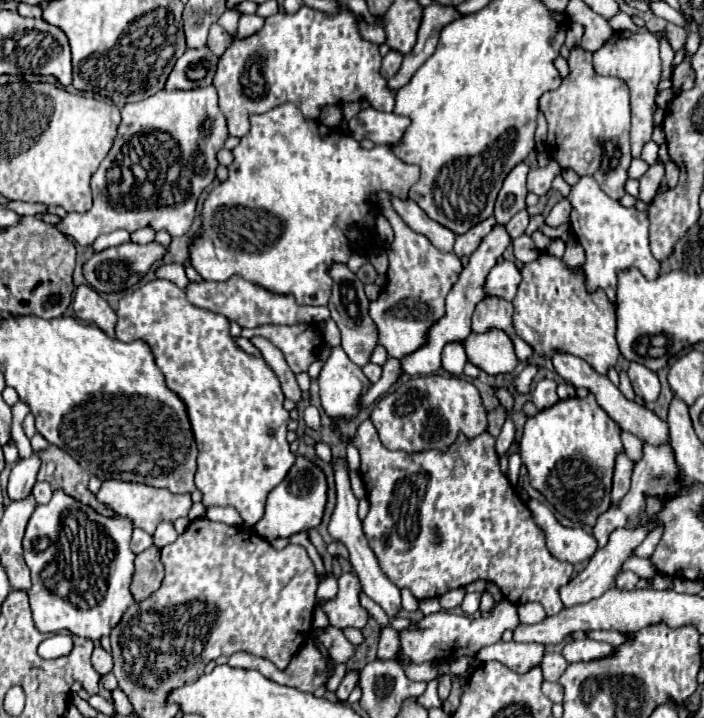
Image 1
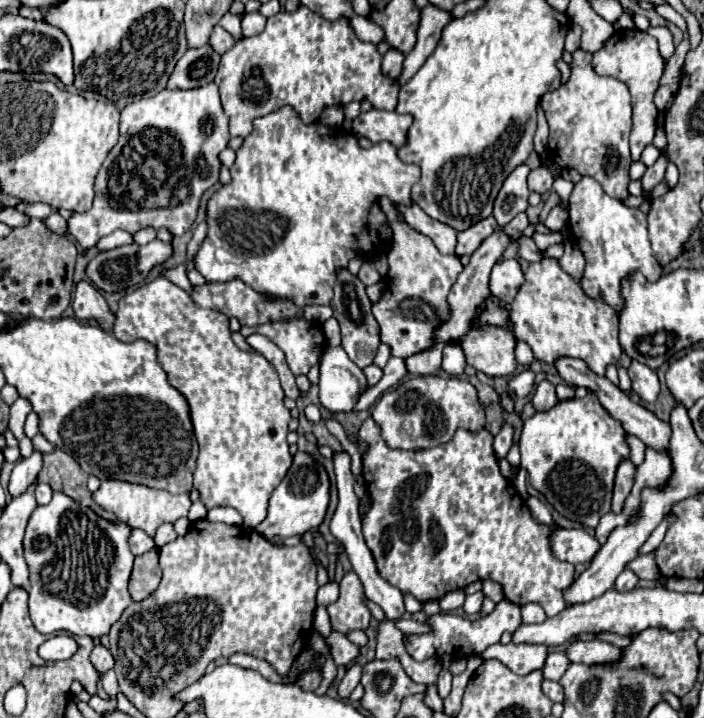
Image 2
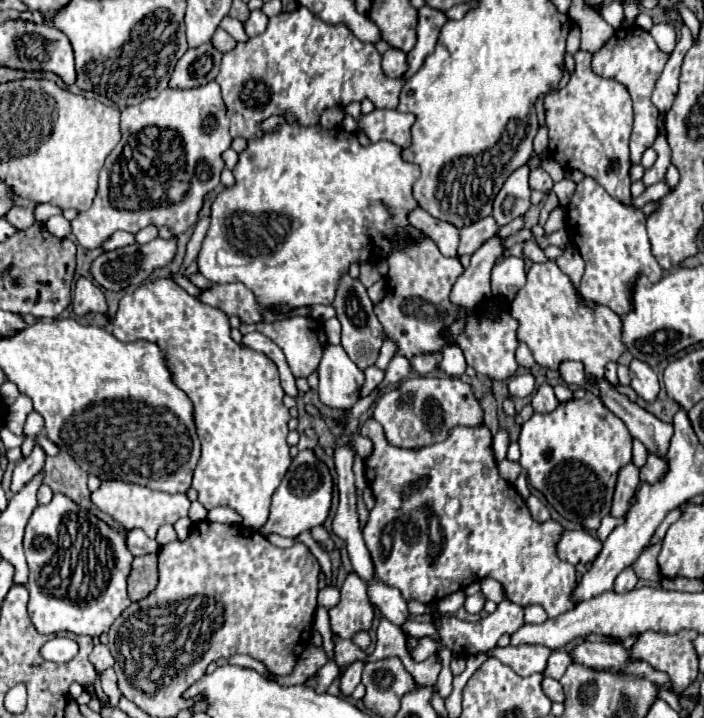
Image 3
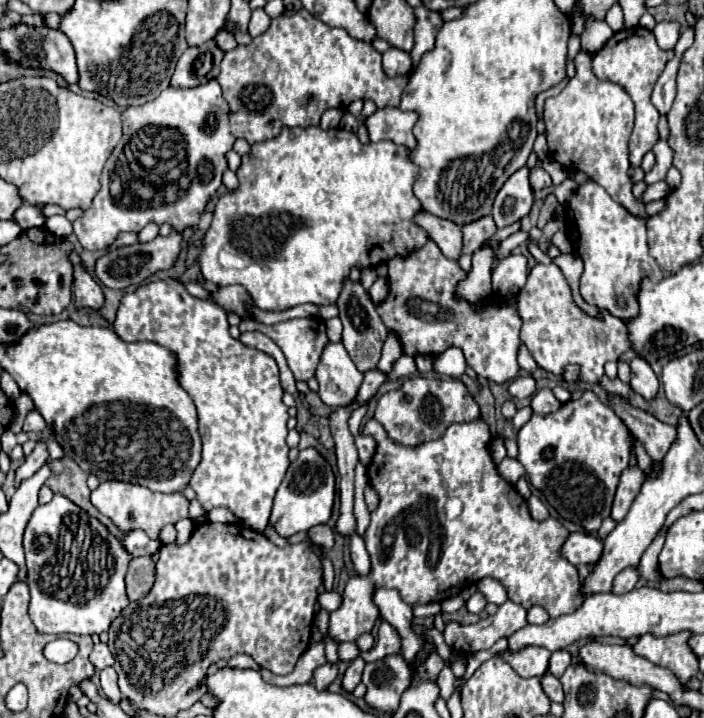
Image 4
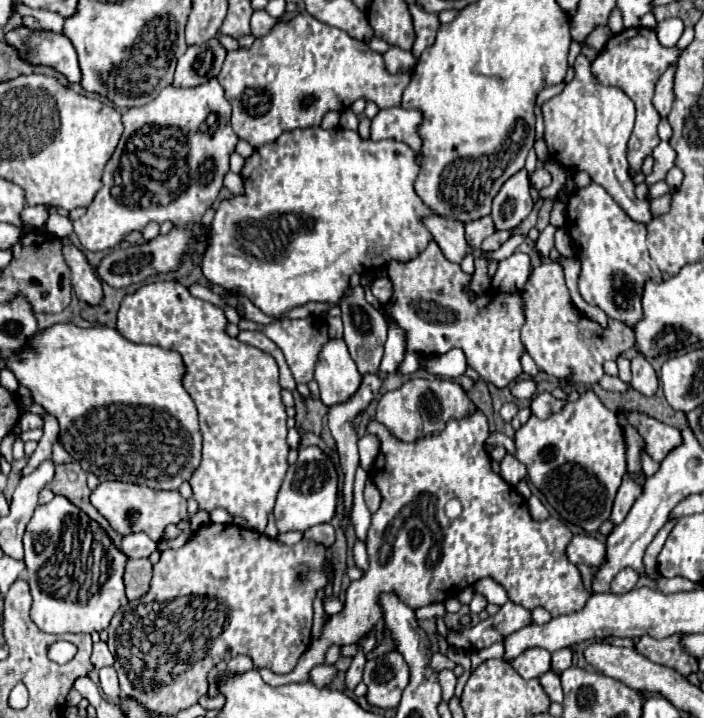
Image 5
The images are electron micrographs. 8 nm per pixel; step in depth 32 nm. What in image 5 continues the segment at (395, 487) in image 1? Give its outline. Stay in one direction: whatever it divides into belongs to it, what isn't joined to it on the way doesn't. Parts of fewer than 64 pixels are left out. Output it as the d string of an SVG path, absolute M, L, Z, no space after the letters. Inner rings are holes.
M474 410L472 414L462 416L458 420L450 418L446 422L446 428L438 436L428 434L414 442L398 440L384 424L376 420L368 424L368 434L376 434L382 444L376 464L370 472L382 494L382 506L376 514L372 514L372 526L368 530L368 544L366 544L368 570L362 580L350 584L346 592L344 610L332 616L324 624L320 638L310 644L306 654L300 658L300 664L288 674L274 674L268 668L258 668L264 682L272 686L282 686L282 684L308 680L308 672L314 666L324 664L326 650L332 644L336 646L356 644L360 636L364 636L370 628L374 628L382 620L384 612L378 600L382 594L390 594L390 592L396 594L400 602L404 602L408 608L418 610L434 602L456 598L464 588L472 586L480 578L490 576L506 590L508 600L528 610L542 606L552 616L560 616L584 608L586 600L590 598L590 592L582 584L580 570L566 556L566 546L572 540L572 532L556 518L548 518L544 522L532 520L528 512L528 502L508 482L504 482L498 474L492 472L490 456L484 450L484 442L490 434L488 420L480 410ZM450 498L458 498L462 504L462 514L454 520L450 520L444 512L444 506Z

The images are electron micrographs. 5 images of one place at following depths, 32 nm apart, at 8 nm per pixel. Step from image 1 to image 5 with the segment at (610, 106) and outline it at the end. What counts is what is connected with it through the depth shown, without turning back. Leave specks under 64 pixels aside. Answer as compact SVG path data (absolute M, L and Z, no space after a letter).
M578 56L574 64L574 80L564 86L564 90L542 104L544 112L544 142L550 158L564 168L584 170L590 178L604 186L608 194L618 202L618 206L628 214L630 220L638 224L650 224L654 214L650 212L648 200L638 200L634 196L634 182L630 178L630 168L626 160L626 142L634 126L634 104L620 92L620 88L600 84L592 72L586 56Z

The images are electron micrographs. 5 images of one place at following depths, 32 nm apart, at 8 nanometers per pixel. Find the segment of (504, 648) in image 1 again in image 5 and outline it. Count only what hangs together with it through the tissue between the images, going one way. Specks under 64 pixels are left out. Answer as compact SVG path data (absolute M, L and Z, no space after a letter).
M528 648L512 662L512 668L522 678L540 678L550 670L550 652L544 648Z

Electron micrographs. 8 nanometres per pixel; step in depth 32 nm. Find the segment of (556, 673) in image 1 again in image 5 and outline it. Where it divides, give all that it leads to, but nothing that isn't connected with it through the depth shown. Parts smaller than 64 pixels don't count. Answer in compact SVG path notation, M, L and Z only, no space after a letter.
M562 648L552 654L552 670L554 672L564 672L570 666L572 666L572 648Z

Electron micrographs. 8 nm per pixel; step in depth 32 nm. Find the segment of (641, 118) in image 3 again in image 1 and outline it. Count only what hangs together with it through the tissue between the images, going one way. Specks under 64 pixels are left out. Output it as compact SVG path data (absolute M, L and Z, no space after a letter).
M620 30L614 32L612 38L594 52L594 70L602 76L614 76L628 84L632 94L632 132L630 132L630 144L632 144L632 158L638 158L644 144L652 140L654 132L654 96L658 92L658 82L662 74L662 60L658 54L658 40L650 32L628 32Z

